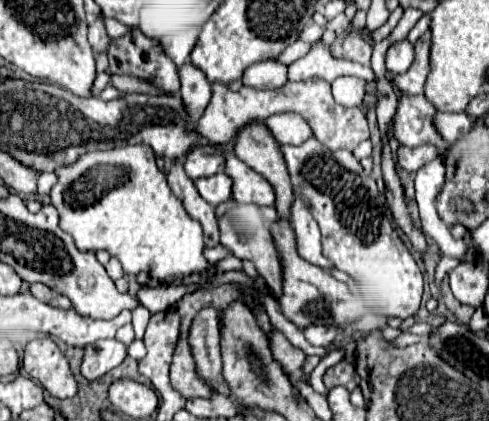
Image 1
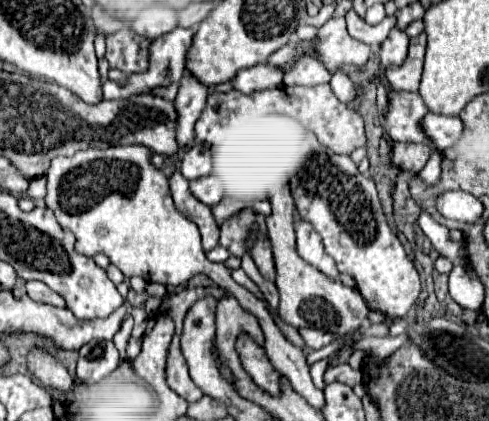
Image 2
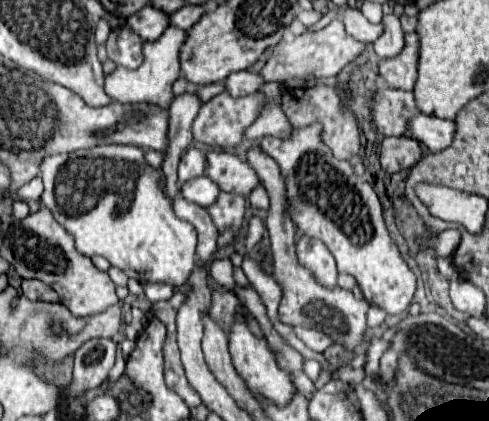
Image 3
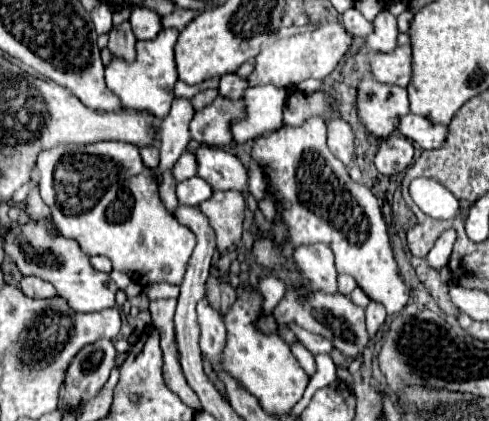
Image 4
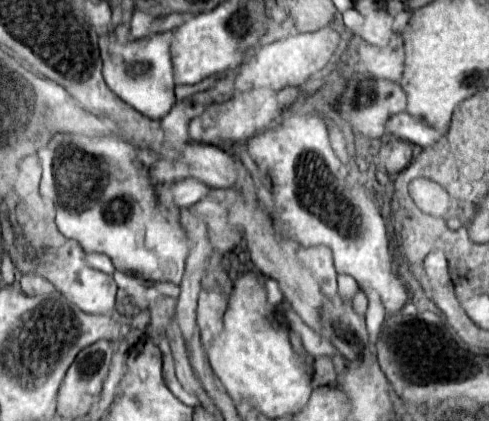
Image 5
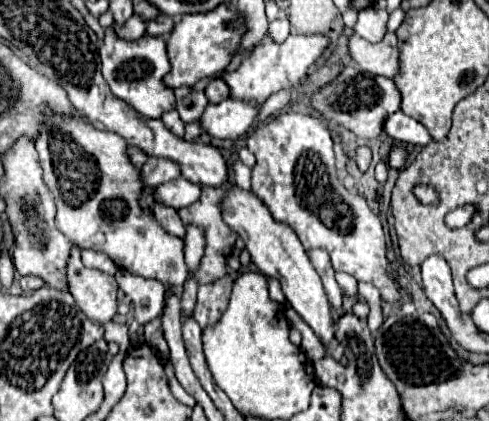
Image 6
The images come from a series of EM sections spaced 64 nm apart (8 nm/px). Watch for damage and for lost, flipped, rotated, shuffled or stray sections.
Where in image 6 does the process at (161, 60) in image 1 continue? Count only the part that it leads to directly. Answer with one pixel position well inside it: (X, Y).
(120, 4)

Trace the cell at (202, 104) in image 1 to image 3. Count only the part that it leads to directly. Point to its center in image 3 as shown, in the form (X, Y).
(181, 113)

